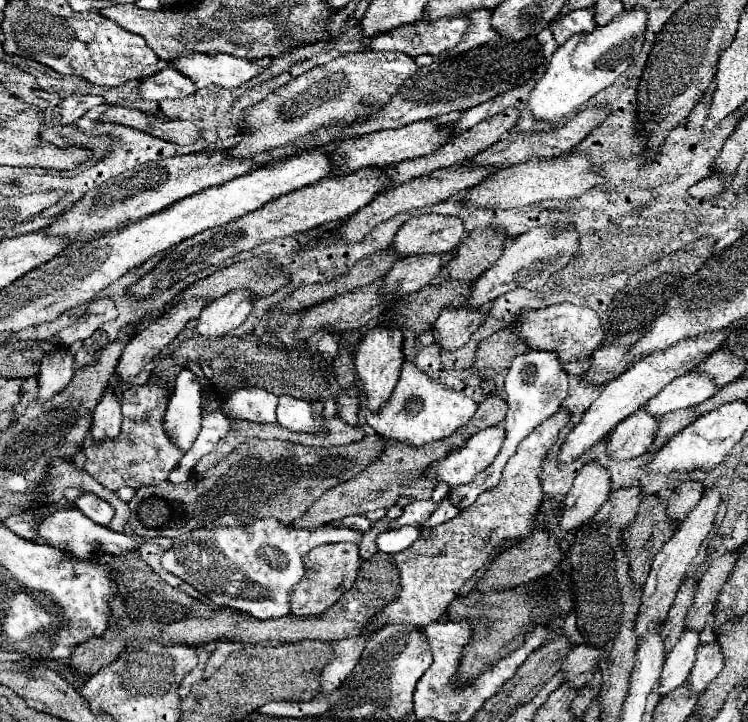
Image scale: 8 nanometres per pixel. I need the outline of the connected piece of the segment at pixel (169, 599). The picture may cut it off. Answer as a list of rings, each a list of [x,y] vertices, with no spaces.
[[[127,551],[121,555],[115,555],[111,559],[113,573],[119,581],[119,593],[117,599],[111,601],[111,619],[109,629],[83,645],[79,645],[73,651],[73,657],[69,659],[69,667],[77,675],[95,675],[101,667],[113,663],[119,653],[127,649],[139,649],[149,639],[157,639],[163,645],[205,645],[209,641],[227,639],[235,643],[267,643],[267,641],[287,641],[297,643],[303,639],[319,639],[319,641],[335,641],[335,639],[347,639],[363,633],[363,627],[367,627],[369,619],[375,611],[379,611],[383,605],[391,603],[399,595],[399,577],[397,569],[391,561],[391,555],[387,553],[375,553],[371,559],[361,561],[359,573],[355,583],[349,591],[341,595],[341,599],[329,607],[321,615],[311,617],[297,617],[297,615],[285,615],[281,619],[255,619],[247,613],[219,607],[213,609],[205,605],[201,599],[195,599],[187,595],[185,591],[167,585],[153,569],[149,569],[137,555],[137,551]]]

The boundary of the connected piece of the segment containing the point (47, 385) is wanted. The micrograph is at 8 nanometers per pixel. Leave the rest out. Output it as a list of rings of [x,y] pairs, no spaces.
[[[69,349],[57,351],[43,359],[41,373],[37,377],[39,381],[39,401],[45,403],[53,399],[59,391],[67,387],[67,383],[73,377],[73,353]]]

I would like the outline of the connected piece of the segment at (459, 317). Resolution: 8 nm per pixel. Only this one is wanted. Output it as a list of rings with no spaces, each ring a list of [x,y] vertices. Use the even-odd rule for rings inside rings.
[[[465,307],[443,309],[439,319],[433,325],[433,341],[441,347],[441,351],[455,351],[463,347],[475,329],[485,319],[485,313],[475,309],[467,311]]]

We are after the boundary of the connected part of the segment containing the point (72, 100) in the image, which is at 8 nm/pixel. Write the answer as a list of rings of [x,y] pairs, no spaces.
[[[71,95],[63,101],[61,111],[61,123],[73,123],[79,117],[83,117],[91,107],[103,105],[105,99],[101,95]]]

